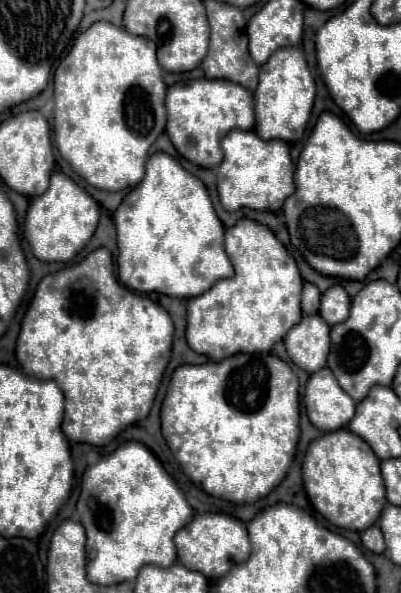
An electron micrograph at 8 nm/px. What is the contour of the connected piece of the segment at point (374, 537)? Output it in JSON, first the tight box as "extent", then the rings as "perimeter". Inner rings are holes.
{"extent":[362,525,384,553],"perimeter":[[[372,525],[366,531],[362,531],[362,545],[368,551],[374,551],[374,553],[382,553],[384,551],[384,537],[382,537],[378,525]]]}

